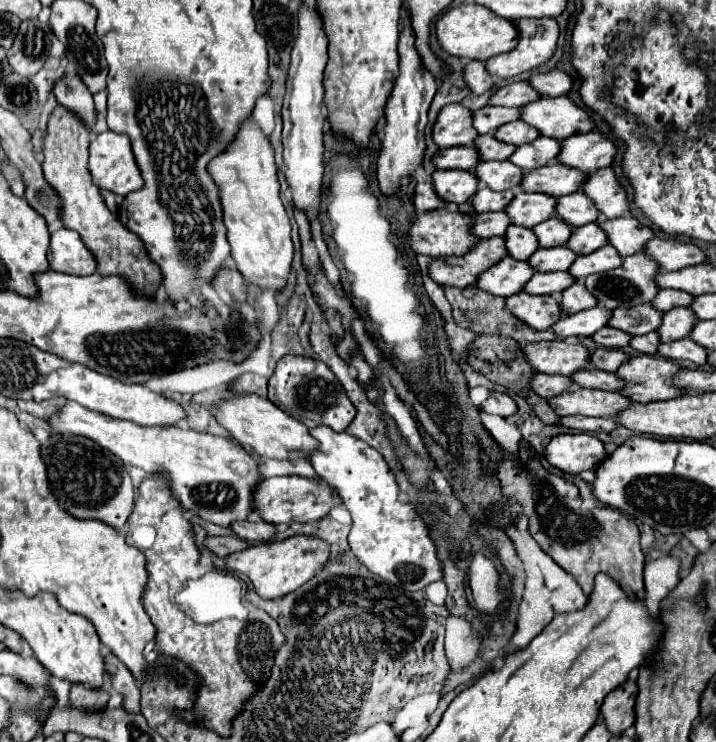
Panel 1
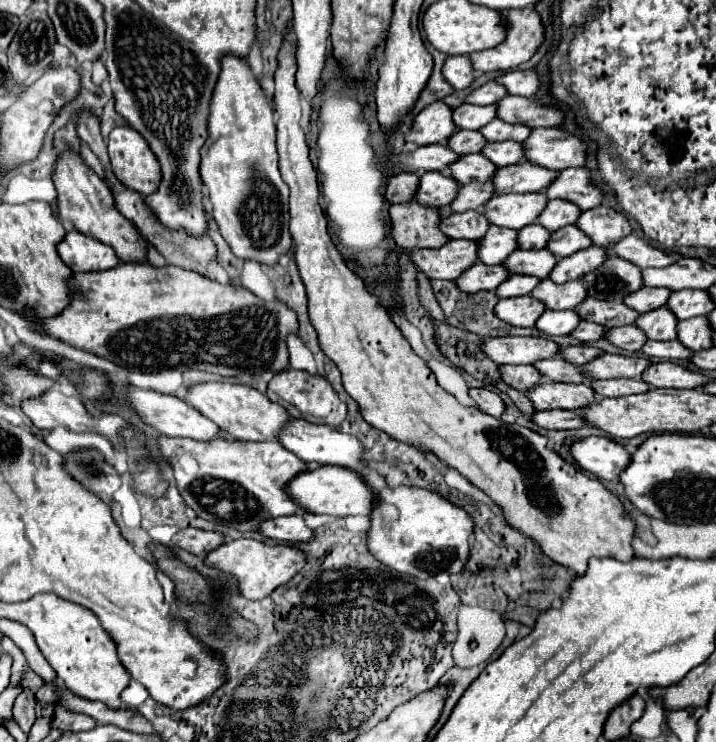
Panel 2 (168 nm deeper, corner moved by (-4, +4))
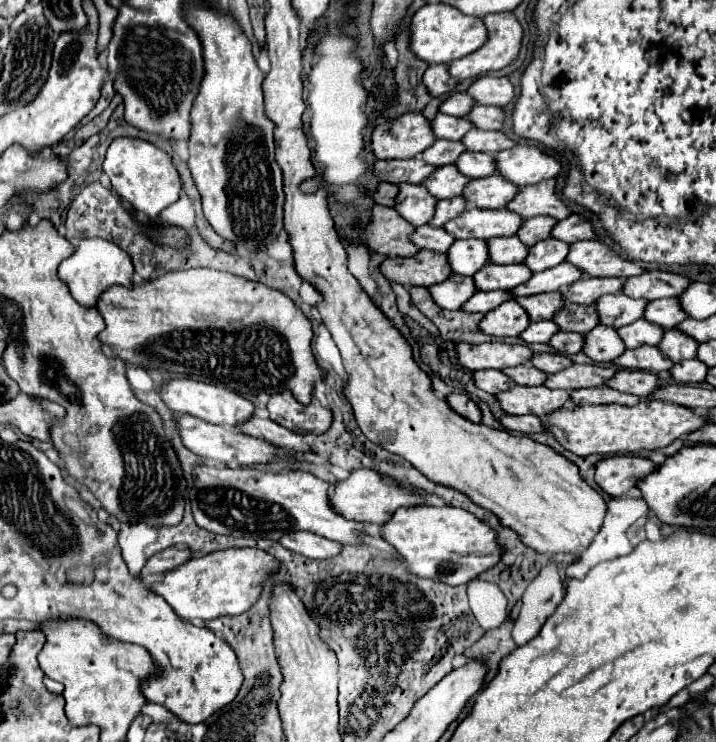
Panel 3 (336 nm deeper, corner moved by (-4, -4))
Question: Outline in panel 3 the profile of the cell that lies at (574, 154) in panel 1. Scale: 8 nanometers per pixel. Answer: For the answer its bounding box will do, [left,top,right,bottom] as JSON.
[494,146,560,186]

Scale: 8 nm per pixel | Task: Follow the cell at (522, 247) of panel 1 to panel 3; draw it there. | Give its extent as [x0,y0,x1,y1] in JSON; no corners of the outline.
[446,240,488,276]

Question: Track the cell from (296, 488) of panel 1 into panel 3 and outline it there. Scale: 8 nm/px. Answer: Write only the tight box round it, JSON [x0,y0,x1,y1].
[330,468,424,526]

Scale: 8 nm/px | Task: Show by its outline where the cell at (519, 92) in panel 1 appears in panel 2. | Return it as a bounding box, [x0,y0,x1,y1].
[466,82,508,106]

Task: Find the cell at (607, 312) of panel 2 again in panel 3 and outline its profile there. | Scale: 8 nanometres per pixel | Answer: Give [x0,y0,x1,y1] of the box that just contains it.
[552,304,598,334]

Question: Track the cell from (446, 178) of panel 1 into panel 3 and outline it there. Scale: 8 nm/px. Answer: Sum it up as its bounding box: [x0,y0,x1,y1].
[394,184,436,226]

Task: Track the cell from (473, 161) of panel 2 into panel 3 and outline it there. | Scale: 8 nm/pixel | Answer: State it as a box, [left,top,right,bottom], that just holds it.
[422,166,468,200]

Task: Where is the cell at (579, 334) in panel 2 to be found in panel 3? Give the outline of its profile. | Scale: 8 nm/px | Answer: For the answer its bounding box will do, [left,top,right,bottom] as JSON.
[548,332,582,354]

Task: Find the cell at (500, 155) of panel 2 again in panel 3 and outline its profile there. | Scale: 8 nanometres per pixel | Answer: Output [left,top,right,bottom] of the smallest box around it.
[456,152,494,178]

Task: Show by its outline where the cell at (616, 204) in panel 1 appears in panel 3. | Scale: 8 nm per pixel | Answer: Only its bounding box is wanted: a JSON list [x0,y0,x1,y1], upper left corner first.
[506,180,570,220]

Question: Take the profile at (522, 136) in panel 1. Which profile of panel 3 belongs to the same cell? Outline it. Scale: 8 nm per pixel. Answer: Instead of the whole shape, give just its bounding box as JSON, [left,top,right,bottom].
[462,128,514,154]

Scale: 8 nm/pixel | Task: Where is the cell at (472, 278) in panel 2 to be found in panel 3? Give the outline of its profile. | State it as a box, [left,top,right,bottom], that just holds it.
[428,274,476,310]

